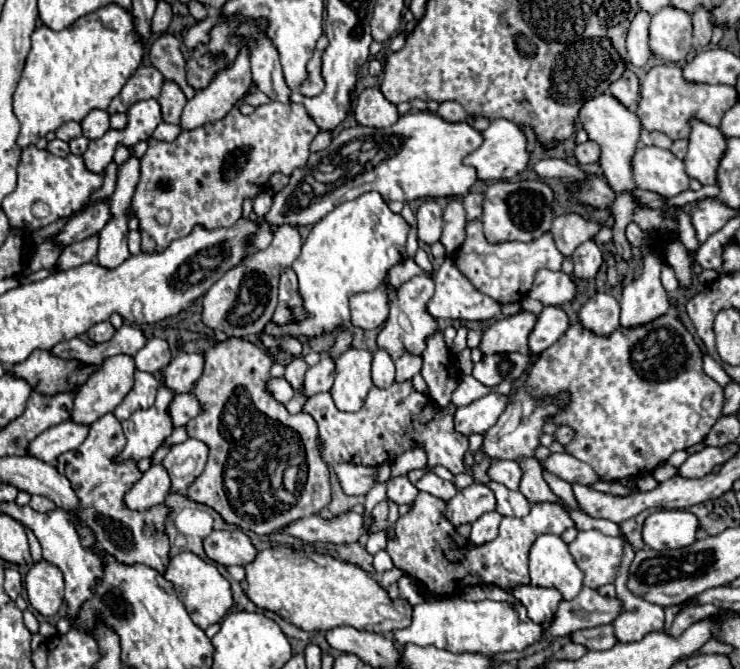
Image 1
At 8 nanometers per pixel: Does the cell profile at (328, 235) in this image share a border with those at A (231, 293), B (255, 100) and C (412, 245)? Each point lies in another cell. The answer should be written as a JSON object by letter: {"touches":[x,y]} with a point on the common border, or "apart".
{"A":{"touches":[298,254]},"B":"apart","C":{"touches":[405,243]}}

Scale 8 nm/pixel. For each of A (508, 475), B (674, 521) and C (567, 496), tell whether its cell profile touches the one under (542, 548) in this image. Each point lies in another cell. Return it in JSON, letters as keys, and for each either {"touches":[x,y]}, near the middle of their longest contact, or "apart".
{"A":"apart","B":"apart","C":"apart"}

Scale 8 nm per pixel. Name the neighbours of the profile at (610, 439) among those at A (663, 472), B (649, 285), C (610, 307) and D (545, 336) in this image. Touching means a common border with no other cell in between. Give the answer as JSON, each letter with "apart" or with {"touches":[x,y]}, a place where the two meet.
{"A":{"touches":[658,465]},"B":{"touches":[647,323]},"C":{"touches":[596,334]},"D":{"touches":[554,342]}}

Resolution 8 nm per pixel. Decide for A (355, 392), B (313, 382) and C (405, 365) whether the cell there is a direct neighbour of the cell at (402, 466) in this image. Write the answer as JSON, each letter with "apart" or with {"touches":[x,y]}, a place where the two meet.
{"A":"apart","B":"apart","C":"apart"}

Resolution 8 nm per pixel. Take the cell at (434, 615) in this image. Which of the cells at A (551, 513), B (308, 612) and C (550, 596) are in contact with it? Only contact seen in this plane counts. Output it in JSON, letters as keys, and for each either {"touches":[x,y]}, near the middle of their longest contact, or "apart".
{"A":{"touches":[446,596]},"B":{"touches":[406,626]},"C":{"touches":[529,617]}}

